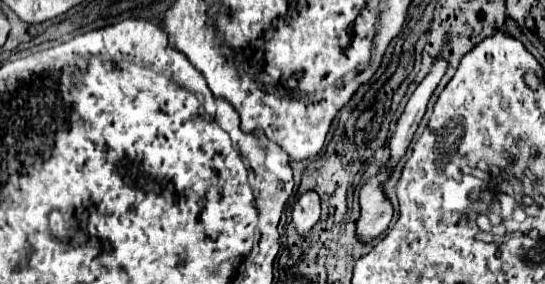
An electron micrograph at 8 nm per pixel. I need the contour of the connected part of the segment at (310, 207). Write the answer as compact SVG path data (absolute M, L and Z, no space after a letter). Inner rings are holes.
M316 192L302 194L292 206L292 224L300 236L310 234L314 224L320 220L320 198Z

